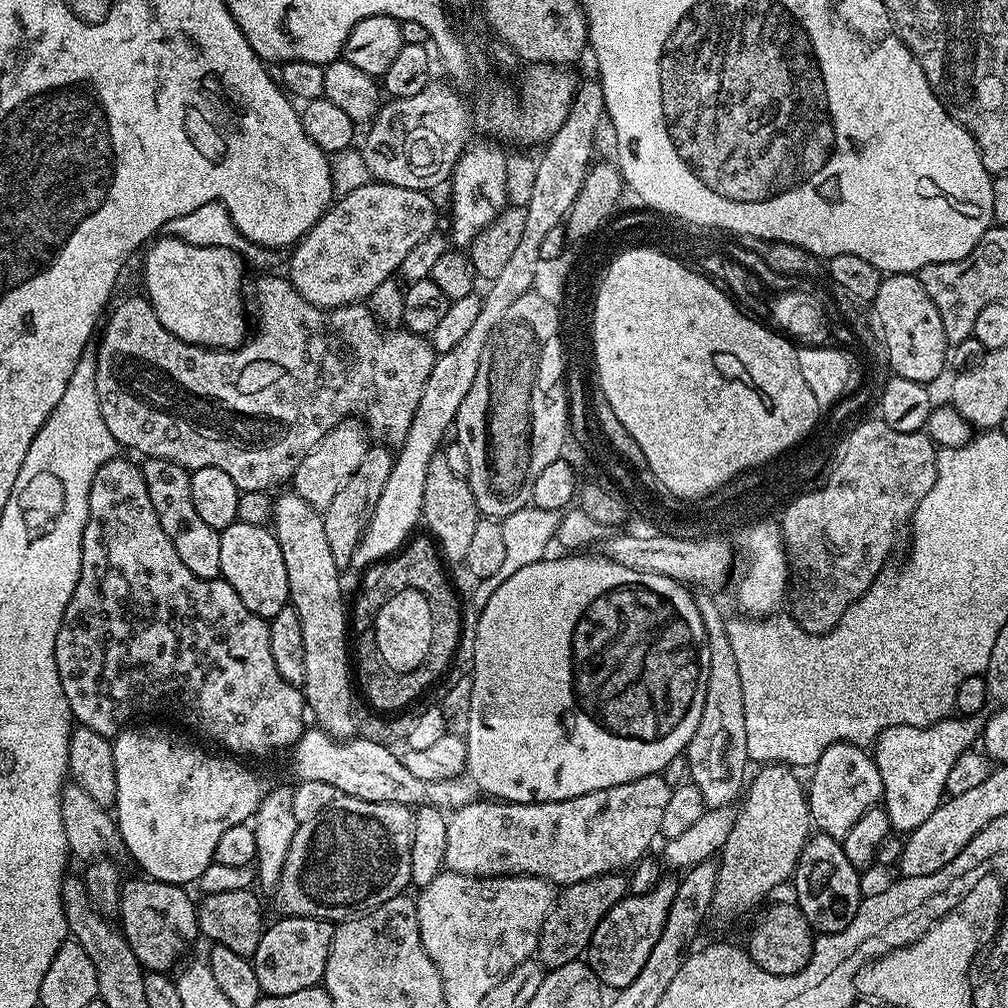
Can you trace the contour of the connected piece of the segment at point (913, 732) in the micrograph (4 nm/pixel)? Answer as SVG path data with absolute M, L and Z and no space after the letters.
M949 718L925 728L890 726L882 730L882 734L876 738L874 745L874 759L878 766L878 774L882 774L882 790L884 791L882 806L888 812L893 833L912 832L918 826L922 826L922 822L926 822L930 814L934 814L934 810L945 799L944 783L946 777L950 775L954 762L958 762L961 754L969 751L977 743L981 731L981 721L976 718Z

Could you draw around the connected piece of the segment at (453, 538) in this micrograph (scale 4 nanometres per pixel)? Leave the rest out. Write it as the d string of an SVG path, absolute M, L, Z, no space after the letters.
M443 454L430 458L430 466L426 472L426 491L422 494L422 510L420 511L423 527L428 527L427 535L431 537L440 555L445 561L463 562L474 535L474 526L478 526L481 514L474 502L474 494L470 490L467 479L450 468Z

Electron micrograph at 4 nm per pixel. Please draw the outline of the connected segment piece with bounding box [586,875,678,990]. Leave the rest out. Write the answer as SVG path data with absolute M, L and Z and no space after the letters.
M665 875L654 890L625 896L609 910L602 922L598 922L588 943L586 960L605 989L619 990L638 978L642 966L646 966L646 958L650 958L650 950L654 950L654 942L662 935L662 926L666 926L666 914L670 914L670 902L674 902L677 883L675 875Z

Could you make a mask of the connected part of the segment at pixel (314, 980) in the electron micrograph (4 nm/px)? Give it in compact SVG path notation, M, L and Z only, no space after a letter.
M284 916L277 924L269 923L258 942L258 950L250 958L254 974L258 974L258 986L265 996L294 994L297 990L315 988L323 981L326 962L330 958L330 946L334 931L333 921L315 920L305 916Z

